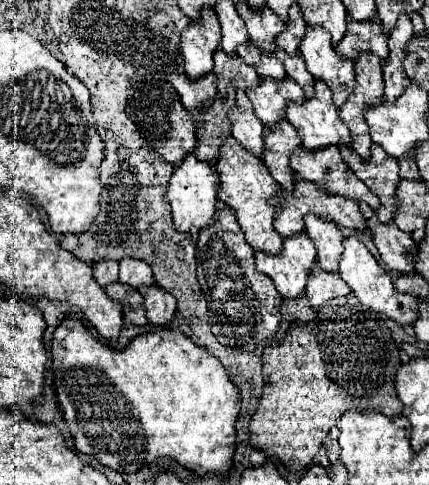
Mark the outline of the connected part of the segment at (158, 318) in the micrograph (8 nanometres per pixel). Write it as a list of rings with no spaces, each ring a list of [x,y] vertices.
[[[152,285],[152,287],[144,287],[140,293],[144,297],[144,309],[150,323],[166,325],[174,319],[176,301],[168,291],[162,291],[162,287]]]

